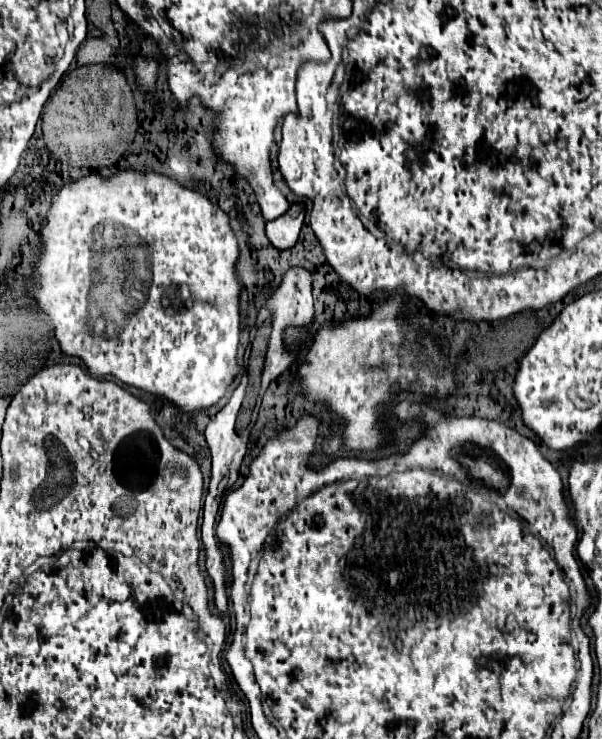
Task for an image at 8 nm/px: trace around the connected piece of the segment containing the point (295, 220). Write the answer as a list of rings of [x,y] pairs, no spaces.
[[[292,204],[286,214],[266,224],[266,236],[278,250],[288,250],[298,242],[298,234],[304,220],[304,206]]]

